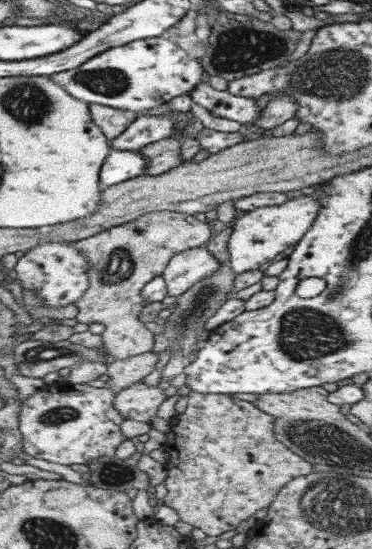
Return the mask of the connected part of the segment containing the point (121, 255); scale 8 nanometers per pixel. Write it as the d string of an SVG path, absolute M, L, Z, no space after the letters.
M162 210L146 213L131 222L72 242L88 261L88 288L74 302L78 309L75 319L82 324L97 322L104 325L100 333L102 347L114 361L152 350L154 334L137 318L146 304L140 295L142 287L161 276L172 255L205 246L211 237L208 223L196 220L193 215Z

